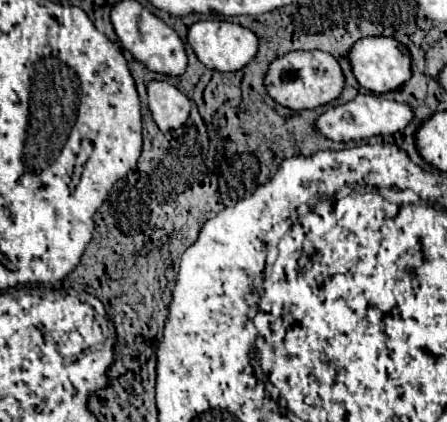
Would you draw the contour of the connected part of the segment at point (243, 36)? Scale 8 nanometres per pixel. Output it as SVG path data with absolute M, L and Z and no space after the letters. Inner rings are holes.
M197 21L189 27L189 45L193 47L197 59L207 65L209 69L215 71L239 71L243 69L255 55L259 49L259 39L253 31L237 25L237 23L229 23L229 21Z

